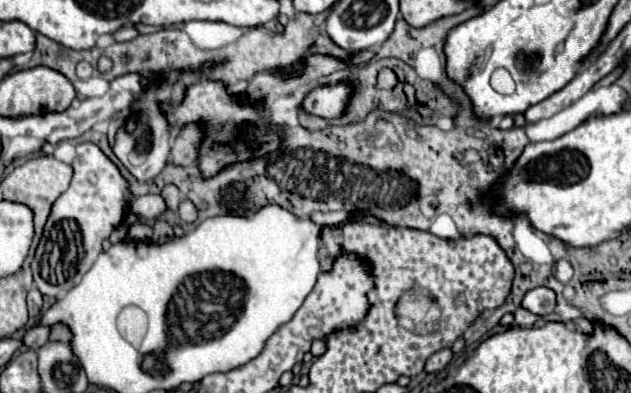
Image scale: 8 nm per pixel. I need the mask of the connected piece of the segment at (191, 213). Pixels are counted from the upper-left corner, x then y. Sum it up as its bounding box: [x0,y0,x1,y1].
[179,199,197,223]

